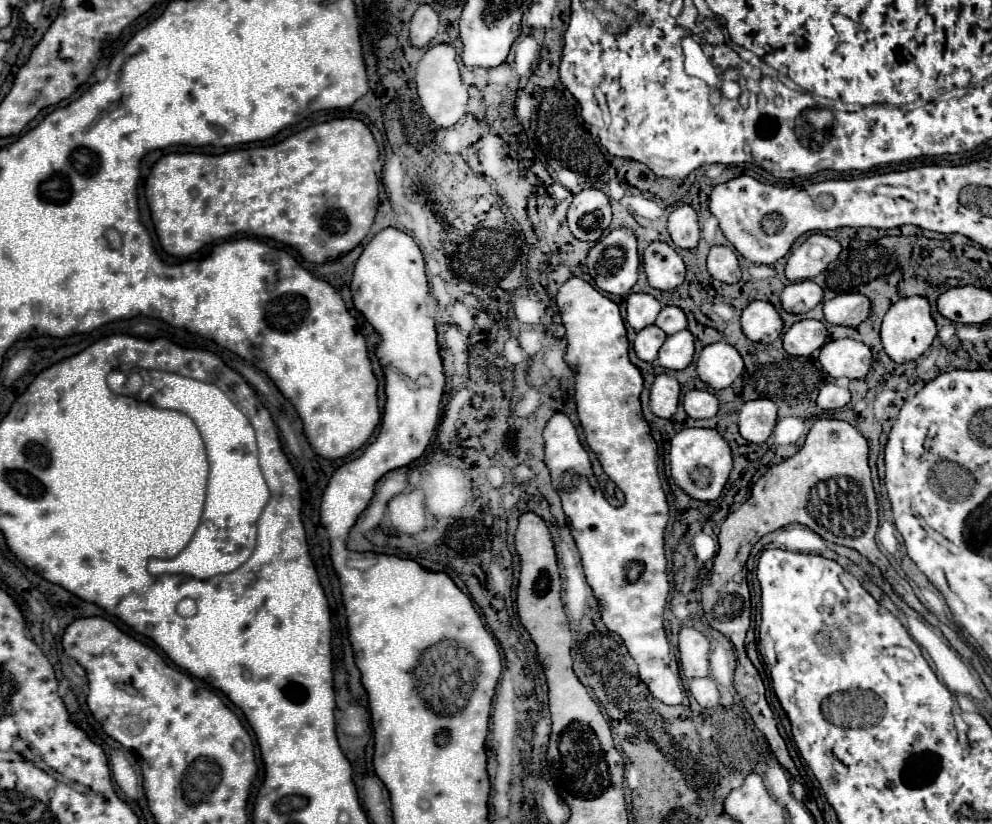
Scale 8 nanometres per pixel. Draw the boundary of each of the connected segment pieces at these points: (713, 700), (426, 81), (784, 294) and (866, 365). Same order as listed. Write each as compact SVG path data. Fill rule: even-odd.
M711 677L689 681L689 691L701 707L715 707L719 705L719 689Z
M435 45L423 55L417 65L417 95L421 99L423 111L429 115L437 129L453 127L467 113L467 89L461 83L457 53L451 45Z
M813 281L791 283L781 291L781 305L787 313L807 313L823 299L823 289Z
M833 339L819 349L819 363L833 377L863 379L871 369L871 351L855 339Z

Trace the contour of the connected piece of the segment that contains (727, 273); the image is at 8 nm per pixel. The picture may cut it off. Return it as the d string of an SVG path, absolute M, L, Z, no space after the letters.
M711 247L709 257L707 257L707 271L713 279L723 281L723 283L737 283L741 281L741 269L737 255L731 247Z

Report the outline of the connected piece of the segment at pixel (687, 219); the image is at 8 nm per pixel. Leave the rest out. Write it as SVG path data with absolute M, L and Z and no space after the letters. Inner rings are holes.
M683 205L677 207L669 213L667 229L671 235L673 245L681 249L695 249L699 243L699 223L697 223L697 213L693 207Z

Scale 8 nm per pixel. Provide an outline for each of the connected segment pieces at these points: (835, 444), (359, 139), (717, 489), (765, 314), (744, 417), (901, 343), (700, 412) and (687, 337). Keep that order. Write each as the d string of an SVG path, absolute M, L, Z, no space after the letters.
M817 419L807 433L805 445L801 451L787 461L771 467L753 487L751 499L747 499L737 511L733 511L721 525L719 531L719 551L715 555L713 567L709 571L709 577L705 579L701 593L703 593L703 609L707 623L723 633L733 645L737 653L737 669L735 669L735 689L743 697L743 705L753 717L757 729L765 735L769 749L777 757L777 761L791 773L795 781L801 779L799 771L793 765L793 759L785 747L783 737L777 731L775 717L767 705L765 699L765 687L763 681L749 661L743 643L745 633L749 629L749 587L747 587L747 571L745 561L749 557L751 547L767 533L781 529L791 523L801 523L809 529L813 529L817 535L821 535L827 541L857 549L861 555L865 555L873 565L877 565L883 573L883 577L891 583L895 593L915 611L919 611L933 627L937 627L949 641L949 645L967 661L973 659L973 651L959 639L959 635L943 625L929 609L925 609L919 599L915 597L911 585L895 573L889 559L879 551L875 543L875 531L877 531L877 497L871 483L871 471L867 465L869 447L865 437L847 421L835 421L835 419Z
M335 119L299 131L271 147L237 149L215 157L201 153L165 155L153 165L145 191L149 191L159 241L171 257L189 257L207 243L247 231L293 247L309 263L325 263L347 255L369 233L379 203L377 159L377 143L361 121Z
M683 429L671 439L671 477L677 487L697 501L715 501L729 477L733 459L727 441L715 429Z
M753 301L741 313L741 329L755 343L771 343L783 331L783 321L767 301Z
M769 399L747 401L739 411L739 433L749 443L763 443L771 435L777 419L777 405Z
M905 297L889 307L881 323L881 343L885 353L895 363L909 363L923 355L923 351L933 343L937 335L937 325L931 317L931 307L925 297Z
M693 389L693 391L685 393L683 407L685 407L685 413L693 419L709 419L717 413L719 403L717 403L717 397L713 393Z
M683 329L671 337L665 339L665 343L659 349L659 357L657 363L663 369L671 369L671 371L681 371L685 369L695 353L695 345L693 345L693 335L689 329Z

